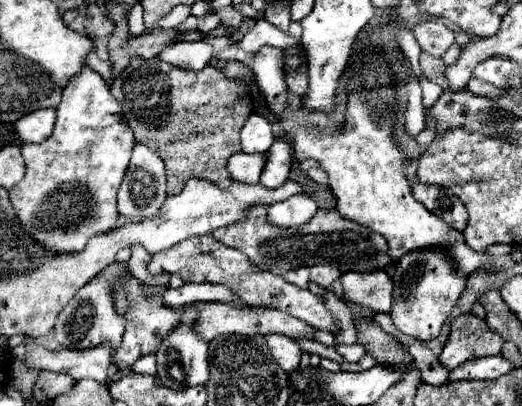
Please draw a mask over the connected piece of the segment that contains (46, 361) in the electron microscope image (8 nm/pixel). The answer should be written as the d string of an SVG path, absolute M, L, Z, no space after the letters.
M29 341L25 343L23 363L27 369L69 373L77 381L89 377L101 385L107 385L107 367L111 363L111 351L105 345L89 351L71 351L71 349L49 351L39 343Z

